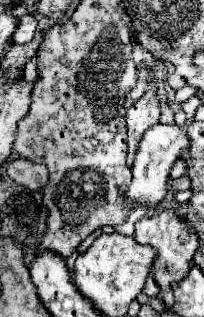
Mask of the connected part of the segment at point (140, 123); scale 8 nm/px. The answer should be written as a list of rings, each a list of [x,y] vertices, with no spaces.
[[[148,79],[148,91],[126,111],[126,127],[128,127],[128,165],[136,155],[136,147],[148,127],[160,121],[160,99],[156,95],[156,87],[152,87],[152,79]]]

